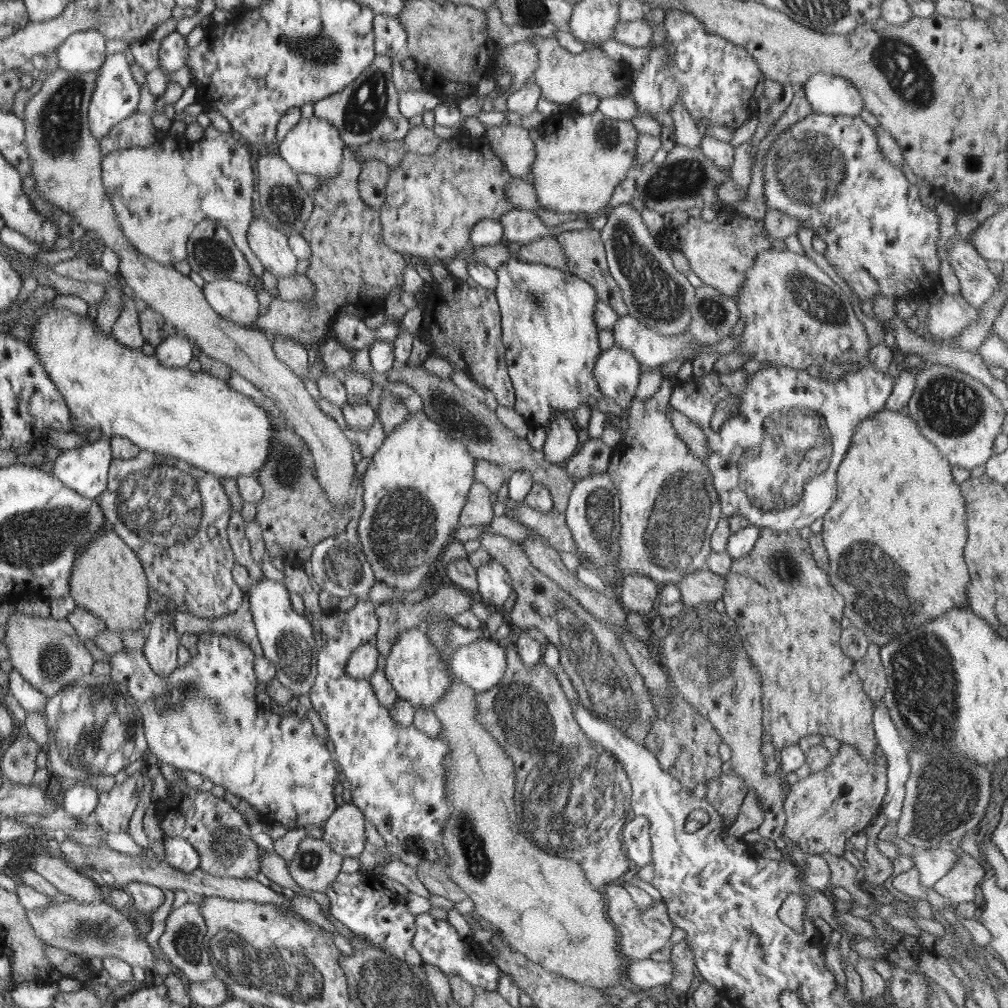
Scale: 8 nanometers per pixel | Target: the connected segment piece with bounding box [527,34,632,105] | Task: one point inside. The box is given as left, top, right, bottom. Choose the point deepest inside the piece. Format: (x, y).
(563, 77)

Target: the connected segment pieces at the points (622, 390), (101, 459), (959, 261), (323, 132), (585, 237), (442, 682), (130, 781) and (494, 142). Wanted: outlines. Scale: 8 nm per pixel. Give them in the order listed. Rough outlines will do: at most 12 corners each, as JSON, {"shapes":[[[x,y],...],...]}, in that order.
{"shapes":[[[629,350],[598,355],[593,375],[603,396],[625,412],[643,370]],[[111,440],[58,455],[54,476],[86,498],[106,491]],[[966,240],[948,258],[960,295],[982,306],[1001,287],[987,260]],[[301,117],[280,143],[296,173],[319,180],[342,168],[335,124]],[[601,232],[558,235],[568,271],[620,317],[629,310],[608,271]],[[422,628],[385,660],[397,696],[432,709],[453,679]],[[136,771],[99,793],[96,820],[108,833],[128,833],[145,778]],[[516,119],[485,137],[508,172],[532,184],[534,132]]]}

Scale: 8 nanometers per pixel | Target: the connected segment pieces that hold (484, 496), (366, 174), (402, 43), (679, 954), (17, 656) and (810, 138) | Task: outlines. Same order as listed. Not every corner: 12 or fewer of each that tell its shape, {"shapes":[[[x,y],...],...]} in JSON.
{"shapes":[[[472,487],[460,525],[486,526],[494,519],[490,490]],[[364,160],[360,195],[380,209],[390,170],[381,160]],[[399,18],[375,19],[375,55],[407,48]],[[686,940],[671,947],[674,975],[669,985],[676,996],[689,995],[696,976]],[[14,612],[14,669],[48,700],[88,676],[92,654],[64,619]],[[867,120],[774,139],[769,208],[856,292],[938,292],[940,217]]]}

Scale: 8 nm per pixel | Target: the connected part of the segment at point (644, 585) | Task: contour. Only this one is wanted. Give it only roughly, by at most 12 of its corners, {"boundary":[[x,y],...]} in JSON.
{"boundary":[[629,574],[616,597],[628,612],[647,619],[654,612],[658,586]]}

